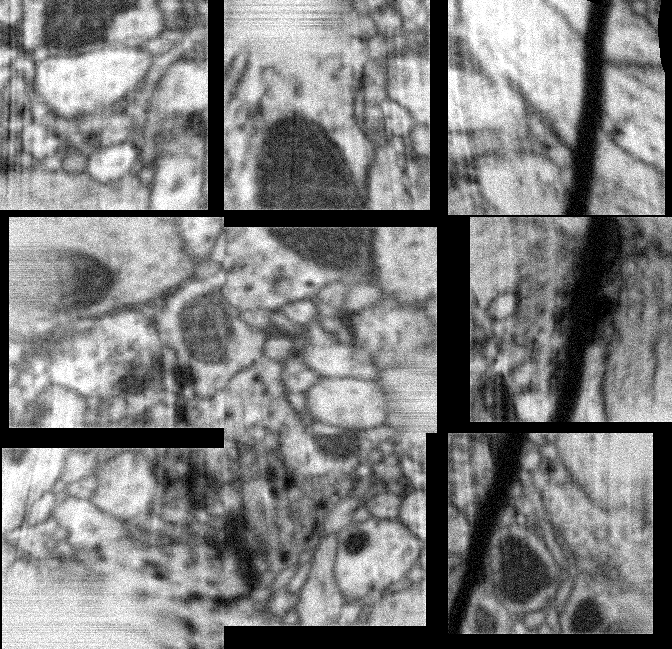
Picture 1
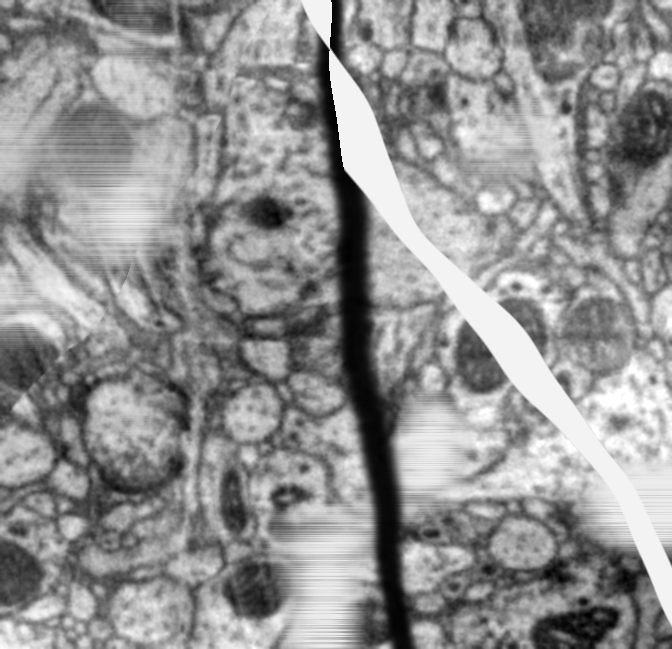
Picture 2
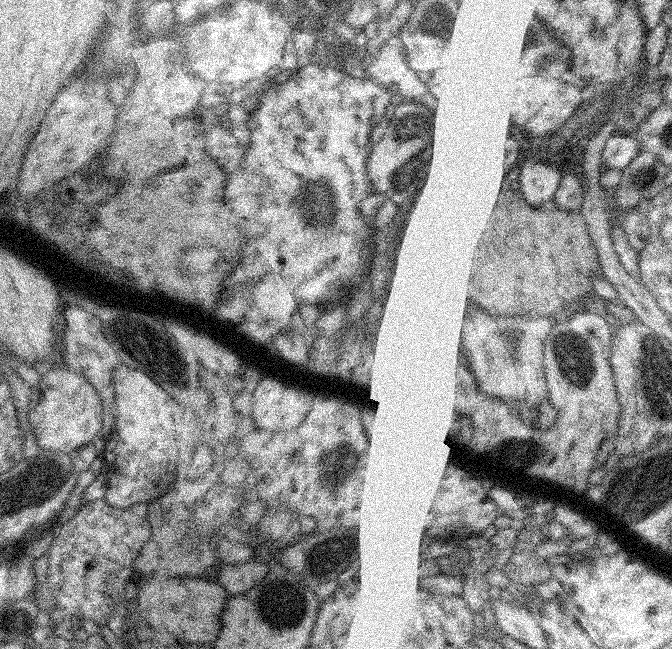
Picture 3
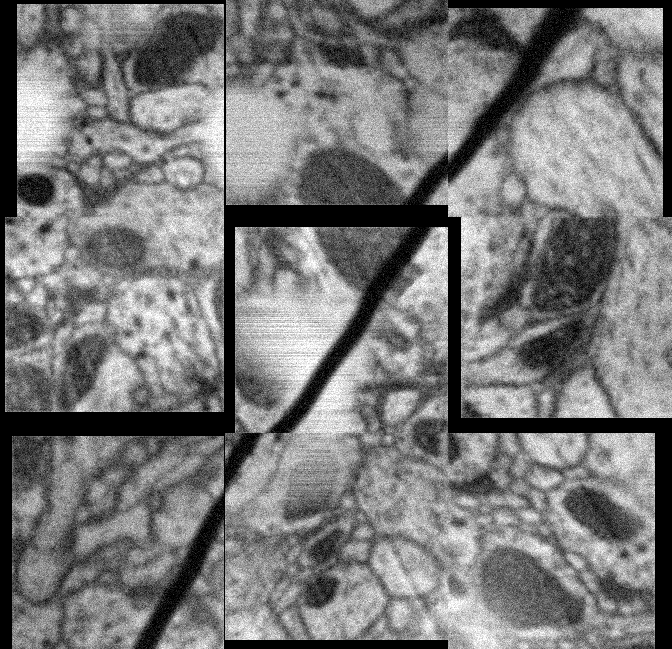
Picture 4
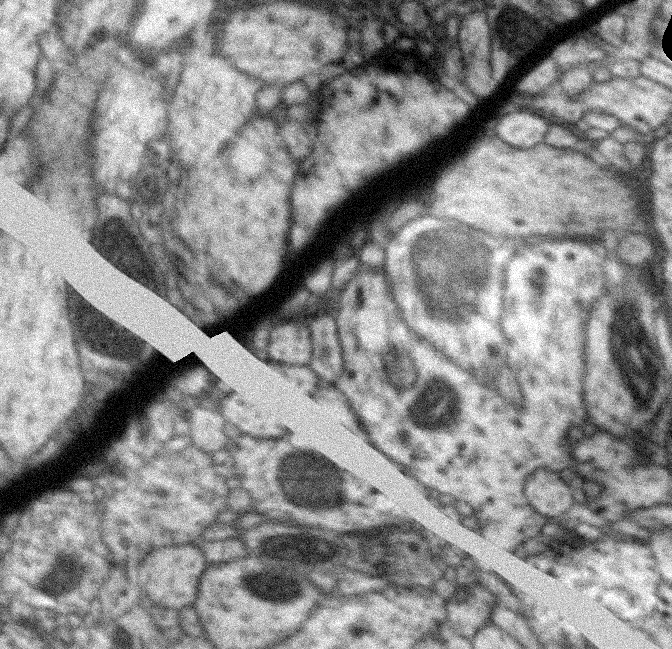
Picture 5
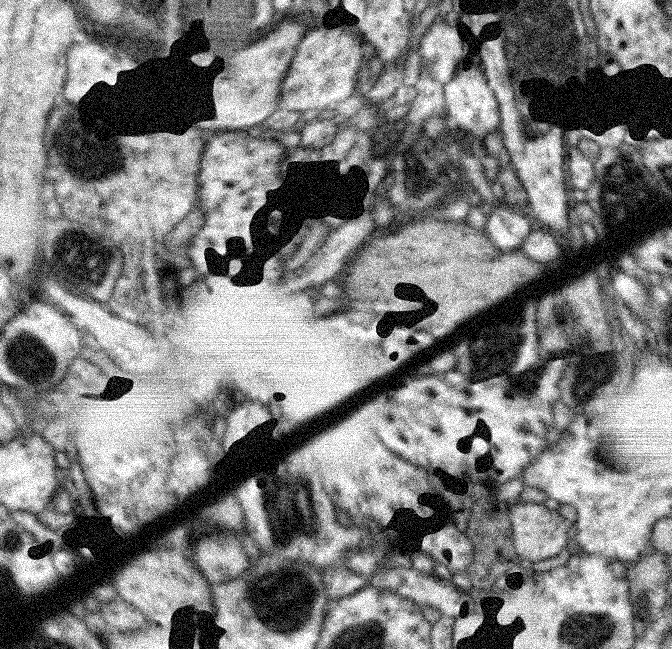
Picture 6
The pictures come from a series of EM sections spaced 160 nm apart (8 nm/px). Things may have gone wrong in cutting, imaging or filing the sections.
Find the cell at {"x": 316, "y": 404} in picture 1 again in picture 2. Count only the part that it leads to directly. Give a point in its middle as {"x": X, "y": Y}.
{"x": 254, "y": 413}

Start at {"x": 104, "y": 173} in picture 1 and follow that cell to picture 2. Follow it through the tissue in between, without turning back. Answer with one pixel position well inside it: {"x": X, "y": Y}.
{"x": 496, "y": 198}

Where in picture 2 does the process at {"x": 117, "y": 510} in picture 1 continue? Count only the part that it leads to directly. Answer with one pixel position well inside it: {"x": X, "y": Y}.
{"x": 523, "y": 544}

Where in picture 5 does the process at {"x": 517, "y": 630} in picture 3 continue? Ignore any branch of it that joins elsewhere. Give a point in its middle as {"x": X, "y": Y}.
{"x": 513, "y": 623}

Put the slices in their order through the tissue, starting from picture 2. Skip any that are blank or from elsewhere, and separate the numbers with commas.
2, 6, 3, 5, 4, 1

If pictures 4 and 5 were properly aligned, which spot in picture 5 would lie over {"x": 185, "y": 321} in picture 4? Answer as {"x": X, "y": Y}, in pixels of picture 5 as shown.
{"x": 541, "y": 301}

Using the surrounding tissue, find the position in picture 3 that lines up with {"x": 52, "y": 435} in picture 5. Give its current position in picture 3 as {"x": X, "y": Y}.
{"x": 62, "y": 363}

